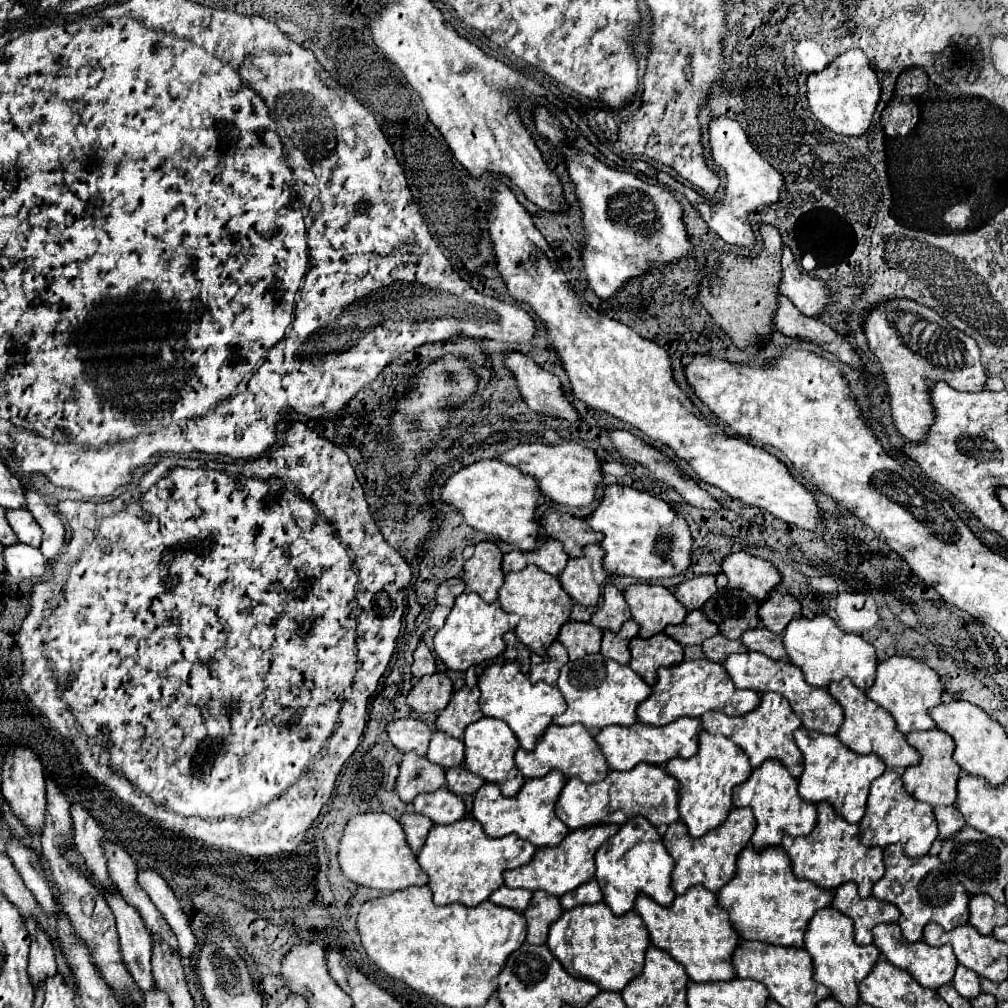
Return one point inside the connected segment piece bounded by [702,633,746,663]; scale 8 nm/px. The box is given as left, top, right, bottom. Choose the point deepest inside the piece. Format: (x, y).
(717, 648)

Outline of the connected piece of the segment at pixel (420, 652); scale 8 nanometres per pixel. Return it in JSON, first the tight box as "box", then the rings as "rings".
{"box":[412,639,438,679],"rings":[[[420,639],[420,641],[418,641],[418,647],[416,647],[416,651],[414,651],[412,675],[414,675],[416,679],[420,679],[420,677],[424,677],[424,675],[432,675],[434,671],[438,671],[438,669],[436,669],[436,659],[434,659],[434,655],[430,653],[430,649],[426,647],[424,639]]]}

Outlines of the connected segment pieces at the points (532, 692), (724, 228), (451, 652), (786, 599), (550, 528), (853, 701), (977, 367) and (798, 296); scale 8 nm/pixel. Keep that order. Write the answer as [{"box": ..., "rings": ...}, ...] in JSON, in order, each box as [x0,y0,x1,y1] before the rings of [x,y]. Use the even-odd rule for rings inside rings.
[{"box":[478,661,566,751],"rings":[[[516,661],[488,665],[484,669],[484,673],[478,677],[478,689],[480,689],[480,709],[482,709],[482,713],[486,717],[506,721],[508,727],[518,737],[522,749],[526,749],[526,751],[534,749],[536,739],[552,723],[552,717],[566,711],[566,701],[560,695],[558,687],[548,685],[548,683],[536,683],[532,687],[528,675],[524,675],[520,671],[520,665]]]},{"box":[680,117,782,247],"rings":[[[712,117],[708,123],[708,135],[710,135],[710,151],[712,151],[712,159],[714,163],[726,171],[726,189],[724,189],[724,199],[718,203],[708,201],[706,197],[694,193],[694,189],[680,185],[680,193],[688,197],[688,201],[692,203],[692,207],[700,213],[700,217],[708,223],[708,227],[720,235],[726,243],[732,245],[744,245],[744,247],[752,247],[754,243],[754,233],[748,225],[748,213],[756,211],[762,205],[768,203],[776,203],[780,197],[780,189],[782,189],[782,175],[770,167],[760,153],[750,145],[750,141],[746,139],[744,129],[740,127],[738,121],[730,119],[730,117]]]},{"box":[434,593,518,671],"rings":[[[462,593],[456,597],[454,607],[444,627],[434,637],[434,651],[452,671],[466,671],[470,665],[494,659],[504,651],[502,635],[512,631],[518,623],[518,615],[506,613],[496,603],[486,603],[478,593]]]},{"box":[758,591,802,633],"rings":[[[770,591],[770,595],[760,603],[758,617],[766,629],[772,633],[780,633],[794,617],[800,617],[802,607],[796,597],[782,595],[780,591]]]},{"box":[540,511,602,557],"rings":[[[552,511],[540,519],[540,525],[544,527],[548,537],[558,539],[564,545],[564,551],[568,557],[578,557],[580,549],[586,543],[600,543],[602,541],[602,533],[592,531],[582,519],[576,519],[568,513]]]},{"box":[828,679,920,769],"rings":[[[842,679],[842,681],[834,681],[828,685],[828,693],[842,705],[844,709],[844,721],[838,729],[838,739],[848,747],[852,749],[854,753],[860,753],[860,755],[868,755],[868,753],[874,753],[878,755],[888,769],[904,769],[904,767],[910,767],[910,765],[916,765],[920,761],[918,757],[918,751],[914,747],[910,747],[906,741],[904,741],[904,733],[900,733],[896,729],[896,723],[892,719],[890,713],[886,713],[882,707],[878,707],[874,701],[870,701],[864,691],[860,691],[856,685],[852,685],[848,679]]]},{"box":[862,297,986,441],"rings":[[[894,297],[890,301],[882,301],[864,315],[862,329],[868,339],[870,351],[878,357],[880,367],[882,367],[882,377],[886,383],[886,397],[888,397],[894,425],[908,441],[922,441],[922,437],[926,435],[926,429],[930,427],[932,405],[928,397],[928,387],[934,381],[946,381],[950,387],[958,391],[982,391],[984,389],[986,371],[982,367],[980,349],[976,341],[970,335],[954,329],[934,309],[924,307],[918,301],[912,301],[906,297]]]},{"box":[780,247,828,315],"rings":[[[788,247],[782,251],[782,279],[780,279],[780,293],[786,295],[798,311],[804,315],[820,315],[828,305],[828,289],[824,283],[810,275],[802,275],[794,263],[794,255]]]}]

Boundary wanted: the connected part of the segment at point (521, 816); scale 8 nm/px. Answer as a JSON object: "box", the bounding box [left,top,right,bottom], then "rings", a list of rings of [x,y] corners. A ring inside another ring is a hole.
{"box":[474,771,570,847],"rings":[[[552,771],[538,779],[526,779],[516,797],[502,797],[498,785],[484,783],[474,795],[474,819],[482,823],[488,837],[504,837],[508,833],[516,833],[520,839],[530,841],[536,847],[558,845],[566,833],[570,831],[556,815],[554,805],[566,783],[566,777],[558,771]]]}

